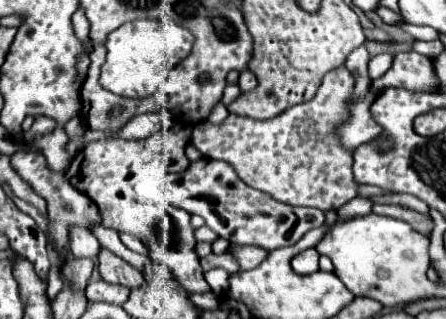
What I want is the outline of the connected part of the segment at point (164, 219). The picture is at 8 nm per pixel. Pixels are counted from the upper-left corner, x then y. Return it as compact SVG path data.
M173 127L169 131L157 131L147 139L105 139L87 143L73 159L67 179L75 189L83 191L105 209L105 215L101 217L105 227L139 237L149 247L149 257L165 263L173 271L177 283L181 283L189 293L209 293L211 287L203 279L199 257L193 251L195 237L193 227L189 225L191 215L173 206L159 209L159 199L162 199L159 191L165 187L167 174L181 173L189 165L185 155L189 137L191 127Z

